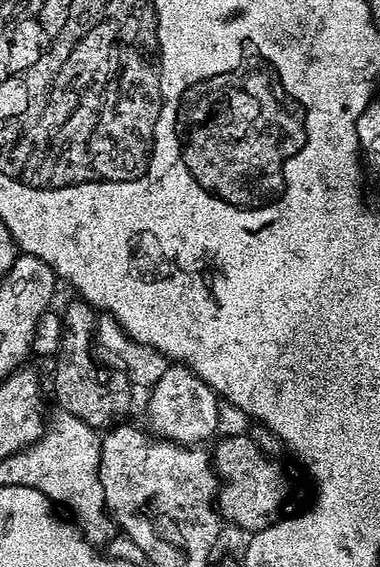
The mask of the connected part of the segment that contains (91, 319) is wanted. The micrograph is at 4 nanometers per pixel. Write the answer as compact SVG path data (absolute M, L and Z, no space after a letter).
M75 300L62 309L64 330L54 358L56 370L52 373L52 389L56 392L55 404L59 408L70 411L70 415L78 415L82 423L100 431L127 418L124 416L132 405L134 386L123 364L117 358L115 361L113 354L96 342L97 310L89 301Z

